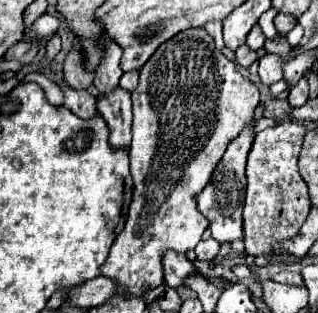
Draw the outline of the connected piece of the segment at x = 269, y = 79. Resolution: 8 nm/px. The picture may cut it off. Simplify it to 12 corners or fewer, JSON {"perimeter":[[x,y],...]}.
{"perimeter":[[265,54],[259,60],[259,78],[271,86],[283,78],[291,56]]}

